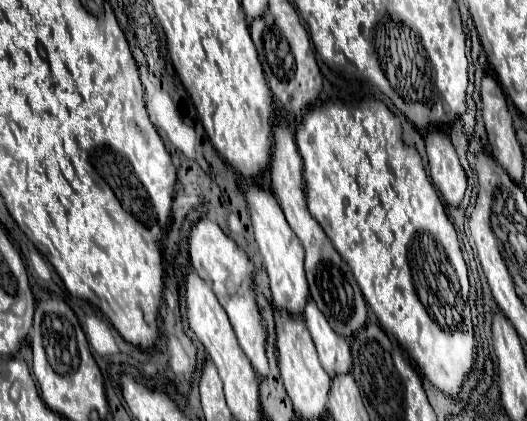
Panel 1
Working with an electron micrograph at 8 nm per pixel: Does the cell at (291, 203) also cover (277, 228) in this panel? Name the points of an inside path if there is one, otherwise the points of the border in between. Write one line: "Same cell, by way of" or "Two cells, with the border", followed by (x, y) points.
Two cells, with the border (272, 191), (281, 205), (291, 230), (293, 230), (294, 235), (297, 235), (304, 248), (304, 269), (310, 290), (310, 300)

